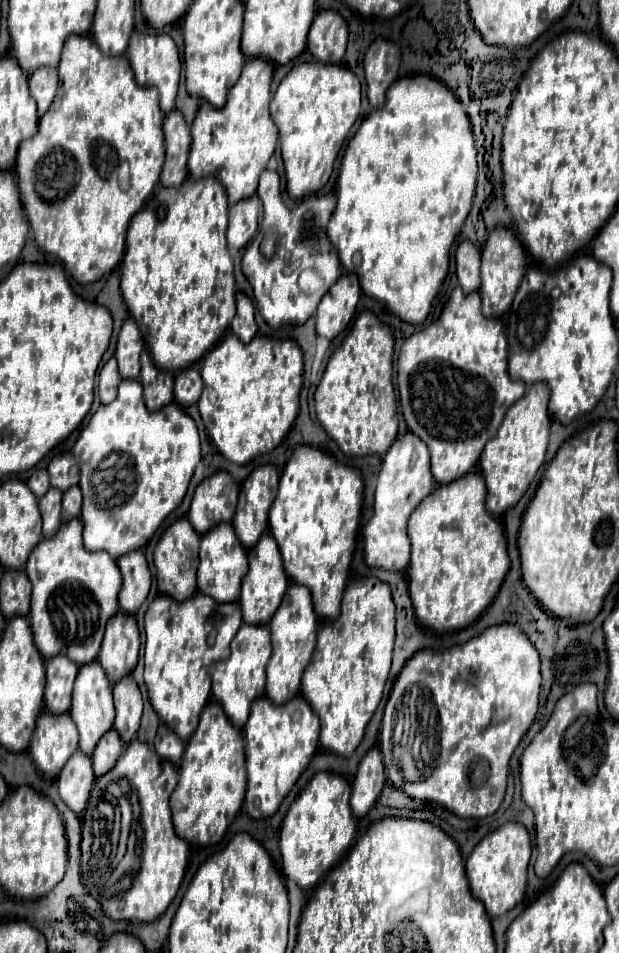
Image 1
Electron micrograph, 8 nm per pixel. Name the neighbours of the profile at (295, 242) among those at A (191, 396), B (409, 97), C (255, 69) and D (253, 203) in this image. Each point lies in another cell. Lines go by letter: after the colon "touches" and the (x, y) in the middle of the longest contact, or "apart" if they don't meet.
A: apart
B: touches (328, 237)
C: touches (259, 178)
D: touches (259, 222)

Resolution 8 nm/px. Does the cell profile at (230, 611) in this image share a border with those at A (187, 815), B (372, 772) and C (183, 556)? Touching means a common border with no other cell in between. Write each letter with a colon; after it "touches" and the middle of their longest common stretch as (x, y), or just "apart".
A: touches (197, 721)
B: apart
C: touches (177, 600)

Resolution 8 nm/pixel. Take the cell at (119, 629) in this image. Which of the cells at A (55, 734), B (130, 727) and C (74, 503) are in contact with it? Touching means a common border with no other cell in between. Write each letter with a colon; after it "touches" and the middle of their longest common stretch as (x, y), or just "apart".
A: apart
B: touches (120, 679)
C: apart

